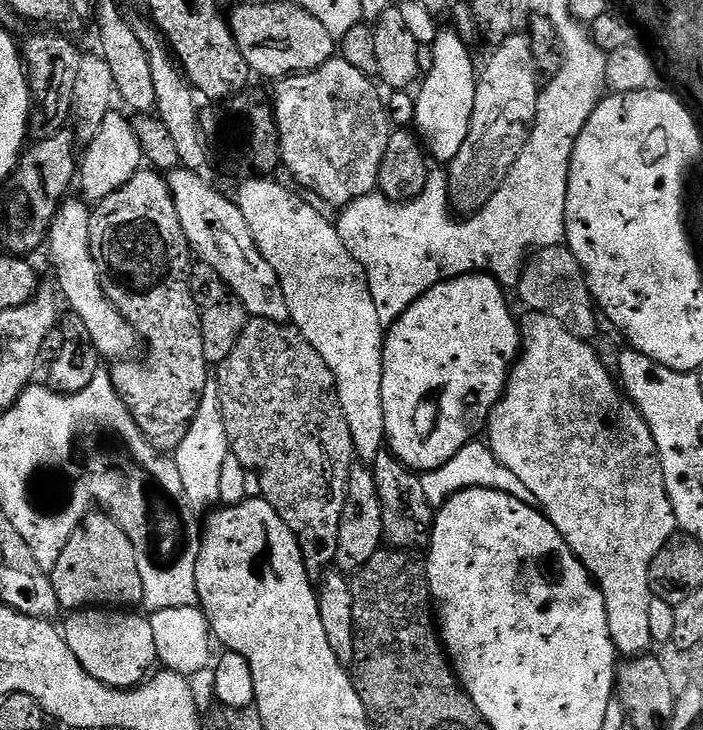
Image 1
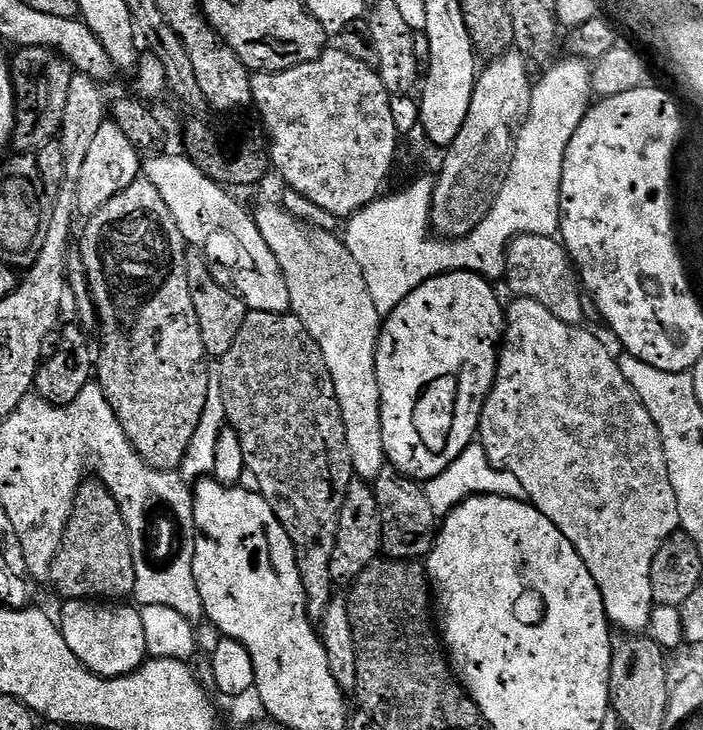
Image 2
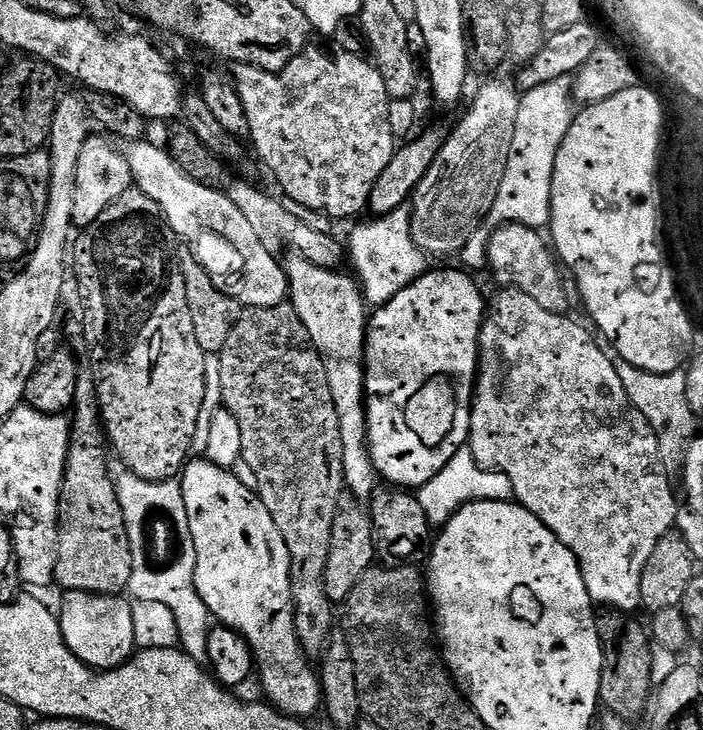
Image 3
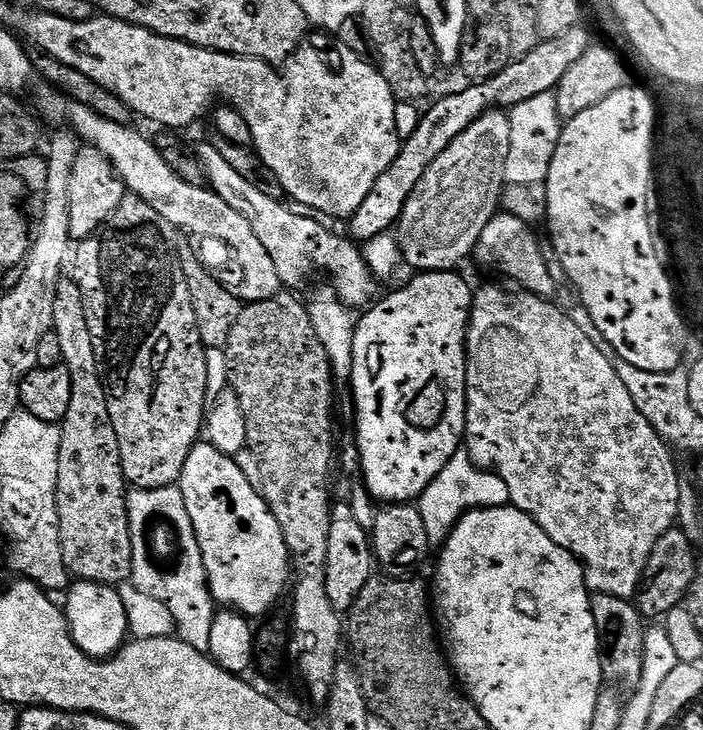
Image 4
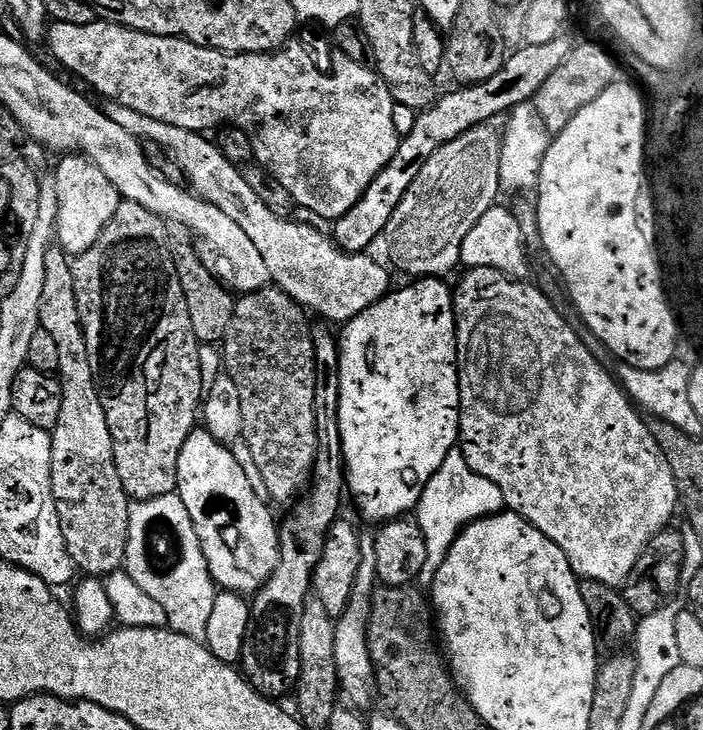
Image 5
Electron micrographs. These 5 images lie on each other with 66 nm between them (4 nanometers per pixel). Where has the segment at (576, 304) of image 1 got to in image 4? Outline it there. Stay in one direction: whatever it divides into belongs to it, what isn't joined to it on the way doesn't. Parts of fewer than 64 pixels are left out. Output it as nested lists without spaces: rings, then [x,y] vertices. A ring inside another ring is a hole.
[[[501,211],[490,218],[478,238],[474,251],[474,259],[504,276],[513,280],[517,289],[524,292],[533,292],[536,296],[545,298],[555,297],[556,280],[548,269],[548,260],[532,233],[533,225],[529,221],[511,216],[510,213]]]

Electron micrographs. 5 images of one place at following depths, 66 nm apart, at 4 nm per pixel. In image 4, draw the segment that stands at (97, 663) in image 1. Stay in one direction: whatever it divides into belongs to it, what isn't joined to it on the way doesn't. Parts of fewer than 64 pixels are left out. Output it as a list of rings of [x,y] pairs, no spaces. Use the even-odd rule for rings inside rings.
[[[76,580],[69,583],[64,598],[62,607],[64,617],[68,620],[68,629],[76,645],[87,656],[94,660],[106,660],[110,656],[115,656],[117,650],[124,647],[130,633],[119,587],[89,580]]]

